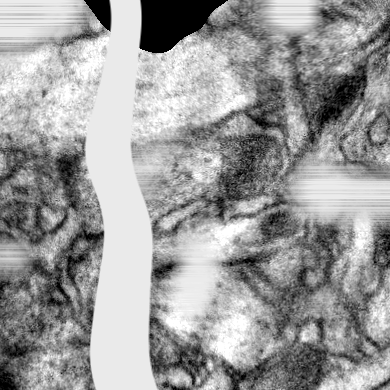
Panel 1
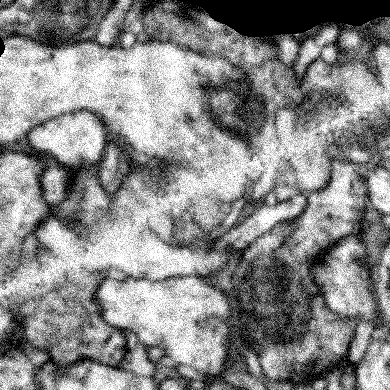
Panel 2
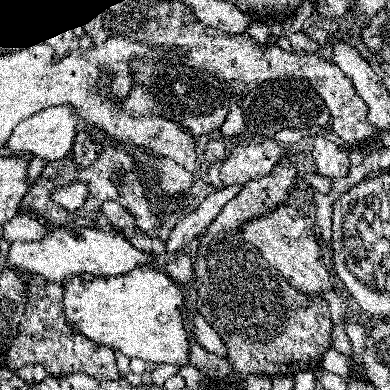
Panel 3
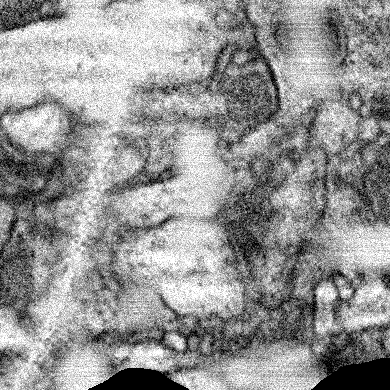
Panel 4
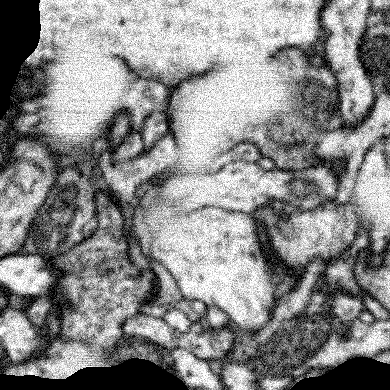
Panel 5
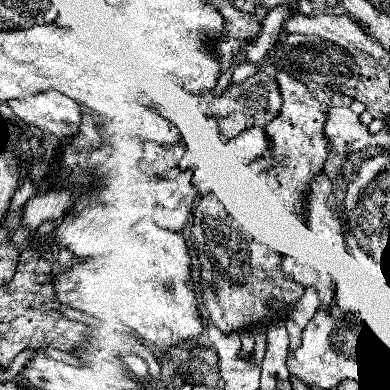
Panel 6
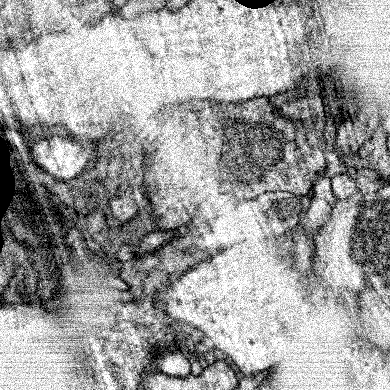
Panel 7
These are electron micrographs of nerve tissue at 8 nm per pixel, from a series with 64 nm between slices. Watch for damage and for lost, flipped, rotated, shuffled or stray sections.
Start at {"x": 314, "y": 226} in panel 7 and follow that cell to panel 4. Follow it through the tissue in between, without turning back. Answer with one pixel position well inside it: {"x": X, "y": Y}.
{"x": 337, "y": 124}

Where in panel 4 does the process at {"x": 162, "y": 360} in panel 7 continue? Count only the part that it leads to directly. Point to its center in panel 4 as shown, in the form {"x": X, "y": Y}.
{"x": 173, "y": 339}

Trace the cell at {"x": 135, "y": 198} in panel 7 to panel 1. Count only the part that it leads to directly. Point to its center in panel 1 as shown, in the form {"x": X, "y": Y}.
{"x": 50, "y": 219}

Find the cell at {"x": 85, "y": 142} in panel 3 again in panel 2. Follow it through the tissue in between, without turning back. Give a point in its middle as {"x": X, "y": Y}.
{"x": 116, "y": 164}

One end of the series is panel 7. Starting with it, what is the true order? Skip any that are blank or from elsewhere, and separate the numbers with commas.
7, 1, 5, 4, 6, 2, 3

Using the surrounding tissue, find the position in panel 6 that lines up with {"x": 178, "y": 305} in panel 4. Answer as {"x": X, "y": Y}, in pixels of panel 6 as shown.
{"x": 144, "y": 325}

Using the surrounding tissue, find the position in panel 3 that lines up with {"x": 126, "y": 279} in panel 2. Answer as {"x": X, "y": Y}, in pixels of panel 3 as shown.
{"x": 94, "y": 281}

